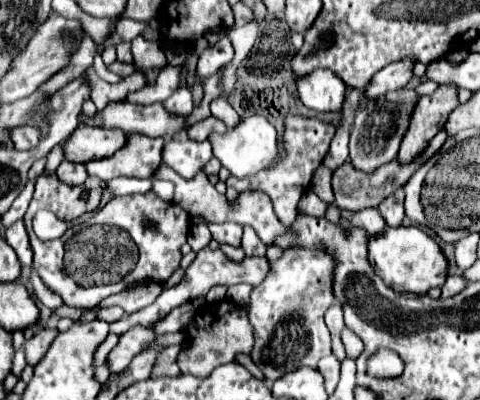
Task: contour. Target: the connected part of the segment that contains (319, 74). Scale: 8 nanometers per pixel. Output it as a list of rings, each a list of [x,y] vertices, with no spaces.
[[[317,69],[297,81],[297,91],[305,107],[319,113],[339,113],[345,103],[347,85],[329,69]]]

